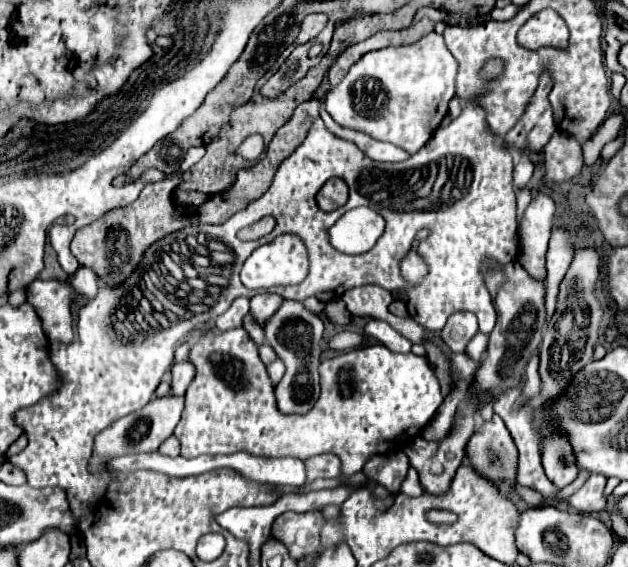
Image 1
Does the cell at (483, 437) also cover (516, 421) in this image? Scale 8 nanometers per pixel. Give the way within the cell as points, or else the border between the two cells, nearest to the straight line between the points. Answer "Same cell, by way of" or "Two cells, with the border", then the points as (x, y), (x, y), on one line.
Two cells, with the border (494, 414), (499, 415), (505, 422), (518, 451), (516, 484)

